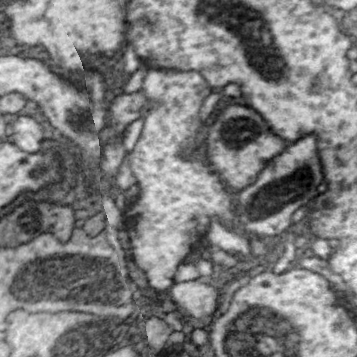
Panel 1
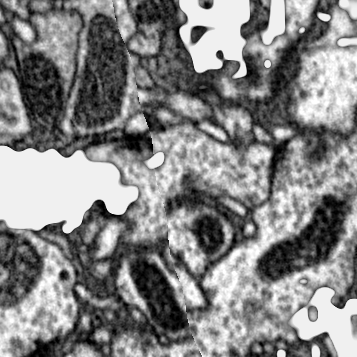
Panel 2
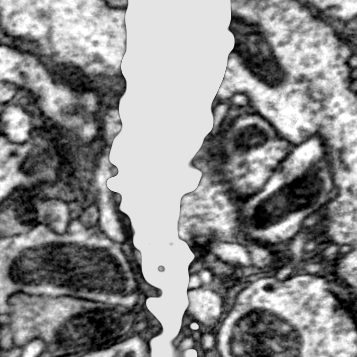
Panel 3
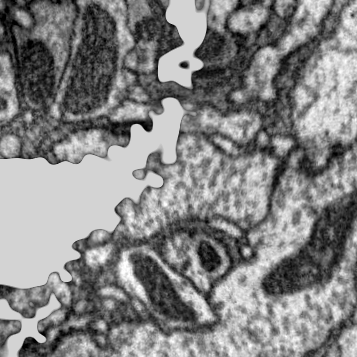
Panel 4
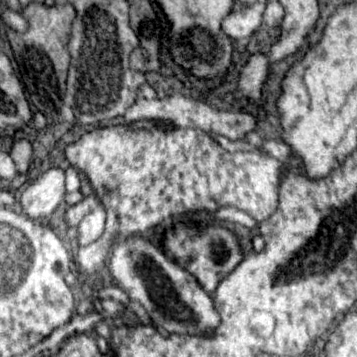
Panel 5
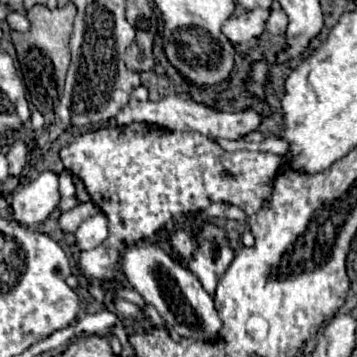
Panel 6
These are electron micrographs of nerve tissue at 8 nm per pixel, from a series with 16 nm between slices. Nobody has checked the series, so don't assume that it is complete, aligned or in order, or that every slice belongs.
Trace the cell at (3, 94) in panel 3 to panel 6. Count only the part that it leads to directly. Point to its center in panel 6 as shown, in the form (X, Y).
(278, 25)

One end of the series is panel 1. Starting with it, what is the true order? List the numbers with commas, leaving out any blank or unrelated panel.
1, 2, 3, 4, 5, 6

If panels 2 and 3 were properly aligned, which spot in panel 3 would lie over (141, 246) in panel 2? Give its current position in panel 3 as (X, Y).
(235, 221)

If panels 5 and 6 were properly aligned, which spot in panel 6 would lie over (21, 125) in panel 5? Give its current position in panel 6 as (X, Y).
(19, 124)

